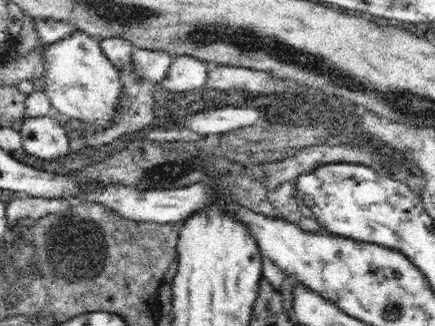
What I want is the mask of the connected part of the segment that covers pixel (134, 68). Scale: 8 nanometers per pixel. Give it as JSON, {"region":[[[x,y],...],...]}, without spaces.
{"region":[[[135,49],[129,63],[131,78],[137,83],[155,85],[165,77],[170,62],[169,54],[165,52]]]}

